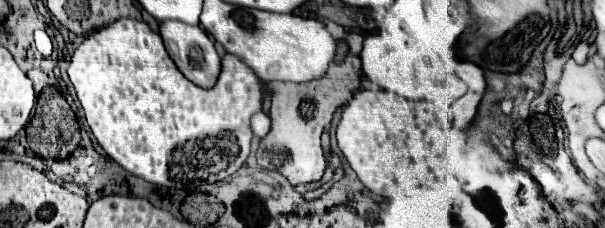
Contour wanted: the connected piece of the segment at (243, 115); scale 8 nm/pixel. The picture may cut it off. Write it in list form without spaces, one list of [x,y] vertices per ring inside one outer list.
[[[122,18],[122,20],[116,20],[100,30],[96,30],[94,34],[86,36],[84,42],[74,50],[72,54],[72,60],[70,60],[70,66],[68,66],[68,76],[70,76],[70,82],[74,84],[76,88],[76,96],[84,108],[84,114],[86,114],[86,122],[92,130],[92,134],[96,136],[98,144],[104,148],[104,152],[116,160],[124,170],[128,170],[130,174],[134,176],[140,176],[152,184],[158,184],[158,186],[166,186],[166,188],[194,188],[194,186],[200,186],[204,182],[212,184],[212,182],[218,182],[218,180],[224,180],[228,178],[230,174],[234,174],[248,158],[250,154],[250,140],[252,140],[252,128],[250,128],[250,116],[254,112],[258,112],[262,108],[262,88],[260,88],[260,80],[258,76],[242,62],[238,60],[236,56],[230,56],[226,54],[222,58],[222,72],[220,72],[220,78],[216,82],[214,88],[210,90],[204,90],[204,88],[198,88],[194,86],[190,80],[186,80],[182,76],[182,72],[176,68],[176,64],[172,62],[172,58],[168,56],[168,52],[164,50],[164,44],[162,44],[162,38],[158,32],[154,32],[146,22],[140,22],[140,20],[128,20],[128,18]]]

